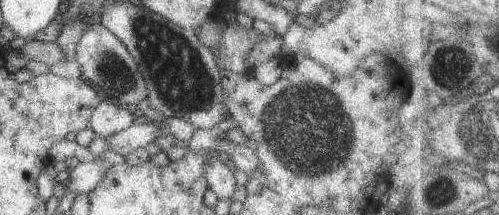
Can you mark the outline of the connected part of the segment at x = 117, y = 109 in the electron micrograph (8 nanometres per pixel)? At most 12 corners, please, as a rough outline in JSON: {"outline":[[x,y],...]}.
{"outline":[[101,100],[90,119],[98,136],[108,138],[133,125],[126,106]]}

